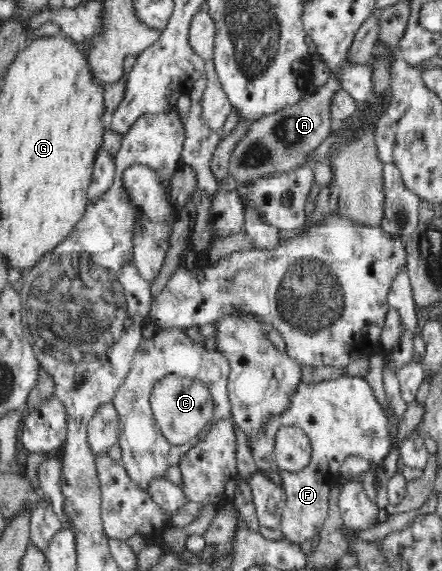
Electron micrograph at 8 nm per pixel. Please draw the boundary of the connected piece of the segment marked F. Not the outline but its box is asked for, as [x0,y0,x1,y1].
[247,376,394,544]

